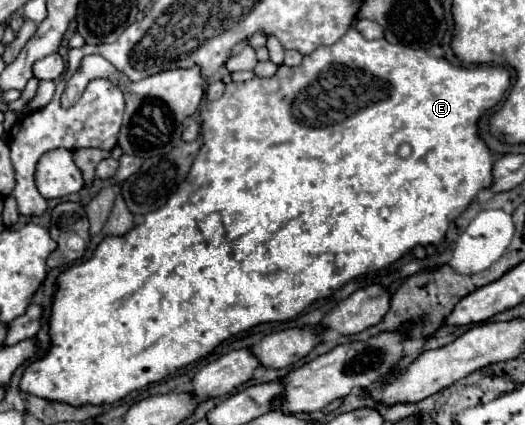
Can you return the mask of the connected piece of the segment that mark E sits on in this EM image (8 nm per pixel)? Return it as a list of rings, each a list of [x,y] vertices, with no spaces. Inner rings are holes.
[[[353,26],[351,30],[339,40],[335,42],[333,46],[321,46],[317,48],[315,52],[307,54],[303,58],[303,62],[299,66],[285,66],[281,64],[277,68],[277,72],[271,76],[271,78],[251,78],[247,82],[231,82],[225,86],[225,92],[219,100],[213,100],[213,102],[203,102],[203,108],[199,110],[199,116],[203,118],[203,144],[201,144],[201,150],[199,154],[195,156],[193,160],[193,166],[187,174],[187,178],[183,180],[183,184],[177,188],[177,192],[167,200],[165,206],[161,206],[159,210],[155,212],[149,212],[145,216],[145,220],[141,224],[137,224],[135,228],[131,228],[125,236],[107,236],[103,238],[103,242],[95,248],[93,256],[85,262],[79,262],[79,264],[73,264],[69,266],[67,270],[63,270],[57,278],[57,292],[53,296],[53,304],[51,304],[51,316],[49,316],[49,340],[51,340],[51,348],[47,350],[45,356],[41,356],[39,360],[31,362],[25,372],[23,372],[23,378],[19,382],[19,388],[27,394],[33,394],[37,398],[43,398],[43,400],[49,400],[49,402],[65,402],[69,406],[83,406],[83,404],[113,404],[121,398],[125,398],[129,392],[135,392],[135,390],[141,390],[153,382],[159,382],[163,380],[167,374],[199,360],[199,358],[205,358],[213,348],[217,348],[223,340],[243,332],[243,330],[249,330],[257,324],[263,324],[263,322],[281,322],[281,320],[289,320],[293,316],[297,316],[301,310],[305,310],[311,302],[319,300],[319,298],[325,298],[329,296],[331,292],[335,292],[337,288],[341,288],[345,282],[361,276],[361,274],[367,274],[367,272],[377,272],[389,264],[393,264],[395,260],[399,260],[405,252],[409,252],[411,248],[415,248],[417,244],[439,244],[443,238],[445,238],[445,232],[449,228],[449,224],[469,206],[469,202],[477,196],[479,190],[483,188],[489,188],[491,186],[491,164],[493,164],[493,154],[487,150],[487,146],[479,140],[477,136],[477,120],[481,118],[481,114],[489,108],[493,108],[505,94],[505,90],[509,88],[509,72],[505,68],[499,68],[499,66],[475,66],[475,68],[463,68],[463,66],[451,66],[445,58],[433,58],[429,56],[425,50],[413,50],[409,46],[395,46],[395,44],[389,44],[385,38],[381,40],[365,40]]]

